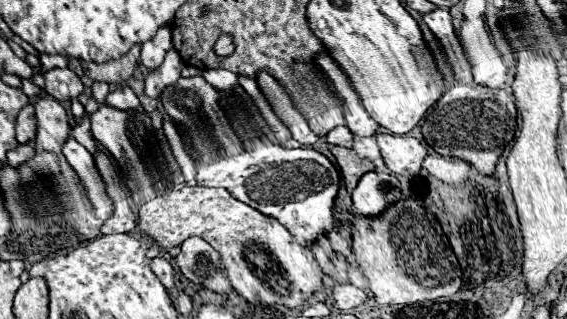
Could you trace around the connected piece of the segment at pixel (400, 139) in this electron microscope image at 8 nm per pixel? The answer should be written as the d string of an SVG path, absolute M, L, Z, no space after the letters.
M375 134L381 148L381 156L393 174L416 176L421 162L427 156L427 148L411 136Z

